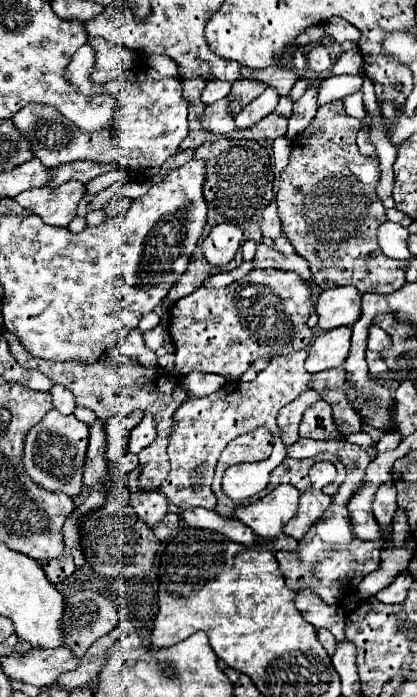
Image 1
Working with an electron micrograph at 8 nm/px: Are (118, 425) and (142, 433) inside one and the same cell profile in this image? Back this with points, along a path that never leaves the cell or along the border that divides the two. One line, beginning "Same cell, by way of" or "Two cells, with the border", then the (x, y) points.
Two cells, with the border (128, 451), (129, 438), (131, 432), (133, 431), (133, 428), (137, 426), (137, 424), (141, 423), (141, 420), (144, 418), (144, 415)

